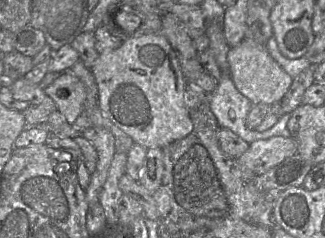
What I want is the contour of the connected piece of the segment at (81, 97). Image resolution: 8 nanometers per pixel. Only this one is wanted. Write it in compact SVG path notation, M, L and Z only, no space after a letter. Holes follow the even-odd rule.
M65 71L44 89L56 104L57 110L66 118L69 124L74 124L80 114L86 109L87 91L84 83L71 72ZM66 89L68 96L59 97L57 91Z

